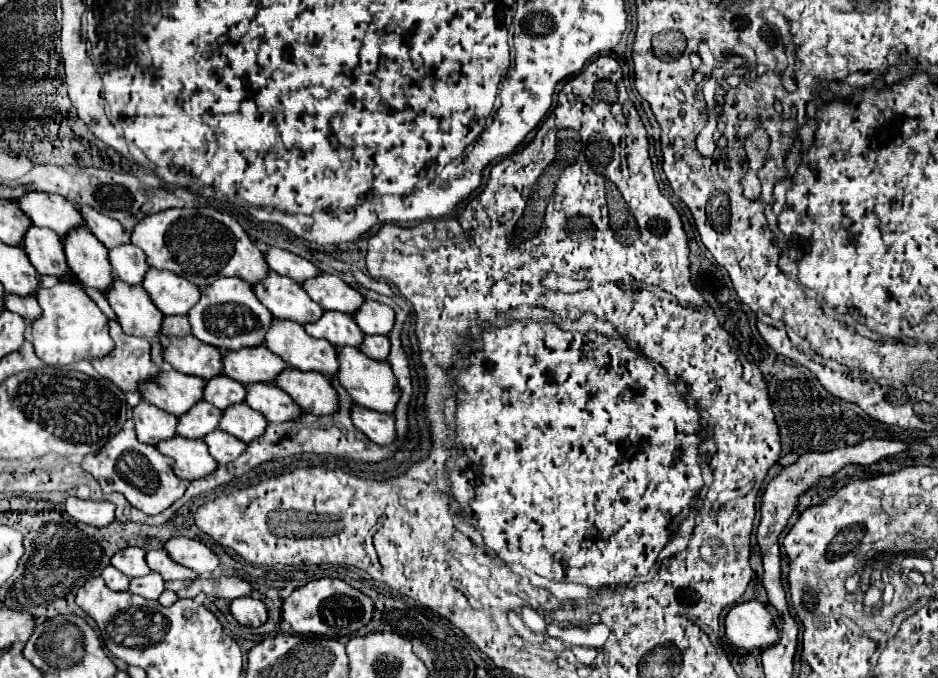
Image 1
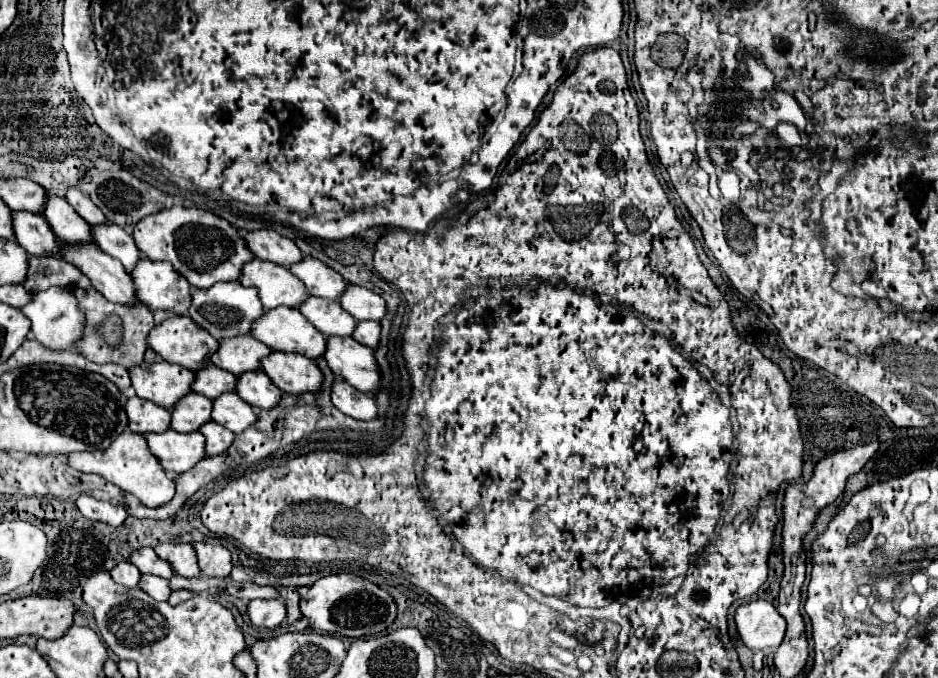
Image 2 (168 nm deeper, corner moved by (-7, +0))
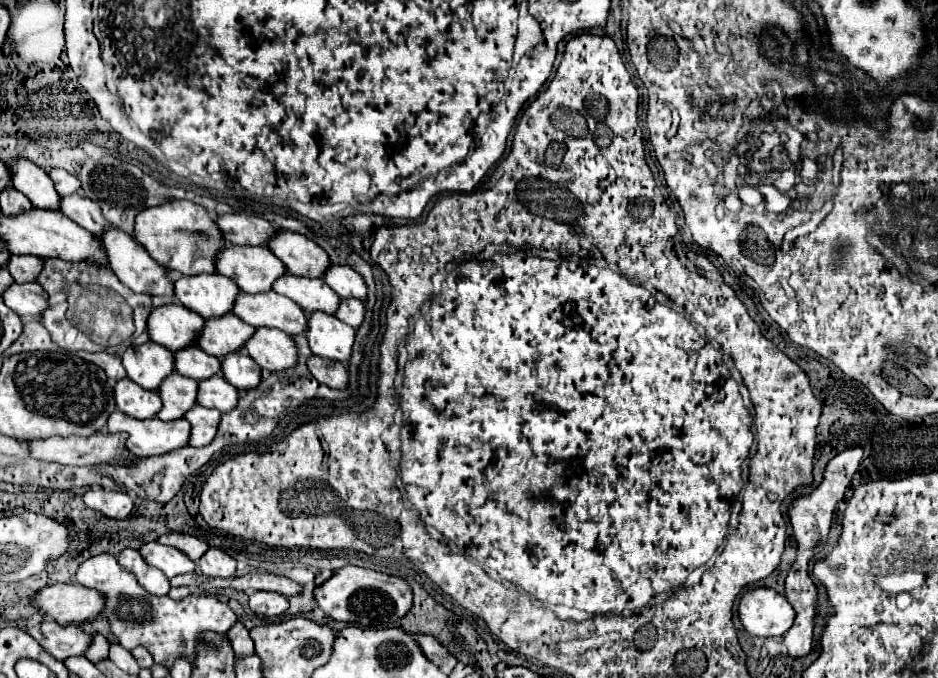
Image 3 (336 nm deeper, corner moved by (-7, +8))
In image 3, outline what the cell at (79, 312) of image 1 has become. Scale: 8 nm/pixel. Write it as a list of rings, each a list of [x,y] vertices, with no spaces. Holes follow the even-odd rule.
[[[35,282],[13,284],[1,294],[1,298],[19,316],[39,316],[47,308],[47,294],[43,294],[43,288]]]

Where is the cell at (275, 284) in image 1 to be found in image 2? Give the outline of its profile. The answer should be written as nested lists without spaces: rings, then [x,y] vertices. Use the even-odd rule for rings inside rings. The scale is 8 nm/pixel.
[[[251,260],[247,266],[243,266],[239,282],[243,286],[255,286],[259,290],[259,298],[265,310],[279,306],[299,308],[309,298],[303,282],[299,282],[299,278],[295,278],[289,268],[275,266],[273,262]]]

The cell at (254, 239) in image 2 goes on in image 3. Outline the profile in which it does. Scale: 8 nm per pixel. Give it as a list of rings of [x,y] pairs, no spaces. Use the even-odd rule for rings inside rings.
[[[221,214],[215,218],[215,224],[227,242],[239,244],[239,246],[267,244],[267,238],[271,238],[271,234],[275,234],[273,224],[263,220],[261,216]]]

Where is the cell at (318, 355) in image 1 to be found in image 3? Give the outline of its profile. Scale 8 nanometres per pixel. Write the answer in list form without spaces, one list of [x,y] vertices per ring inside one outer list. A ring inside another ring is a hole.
[[[269,290],[267,294],[265,292],[237,294],[233,304],[233,314],[237,314],[243,322],[251,324],[253,328],[259,328],[259,326],[279,328],[289,336],[301,334],[303,326],[307,326],[303,310],[295,302],[291,302],[289,298],[283,298],[273,290]]]

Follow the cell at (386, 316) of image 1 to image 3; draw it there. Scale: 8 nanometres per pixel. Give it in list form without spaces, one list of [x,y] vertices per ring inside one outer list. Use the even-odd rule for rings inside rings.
[[[331,264],[325,274],[323,280],[329,284],[329,288],[333,292],[337,292],[341,298],[359,298],[365,302],[367,298],[367,286],[361,274],[357,274],[353,268],[345,266],[345,264]]]

